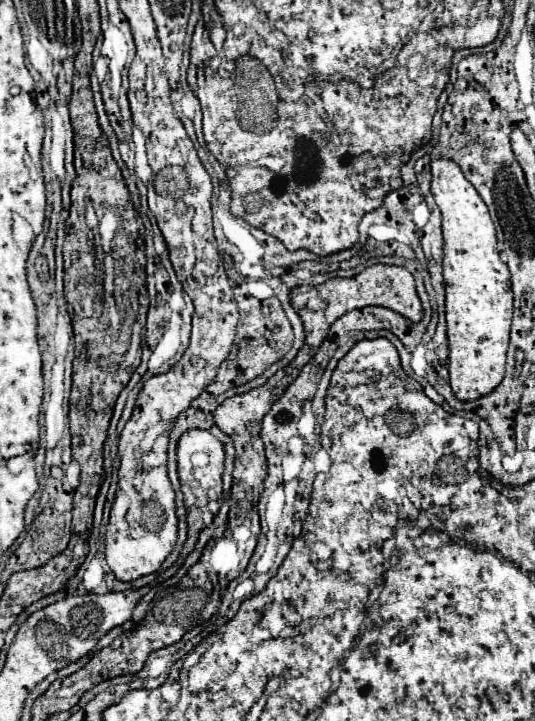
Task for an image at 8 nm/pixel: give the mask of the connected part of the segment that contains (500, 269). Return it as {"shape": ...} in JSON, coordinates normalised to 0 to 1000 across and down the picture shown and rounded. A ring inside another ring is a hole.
{"shape":[[[841,221],[807,223],[807,270],[826,293],[830,323],[830,395],[834,395],[834,462],[841,473],[841,537],[860,556],[882,556],[920,545],[938,523],[950,484],[950,462],[957,445],[957,401],[950,368],[935,359],[927,345],[927,320],[916,307],[912,287],[897,276],[882,254],[864,243],[860,232]]]}

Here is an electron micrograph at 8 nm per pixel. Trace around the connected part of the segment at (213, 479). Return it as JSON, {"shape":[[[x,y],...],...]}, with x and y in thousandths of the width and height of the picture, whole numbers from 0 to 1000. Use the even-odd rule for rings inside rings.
{"shape":[[[378,595],[348,598],[333,612],[333,662],[344,684],[344,700],[351,712],[351,748],[348,748],[348,773],[370,750],[370,739],[389,731],[411,706],[415,698],[415,653],[419,653],[419,620],[415,614]]]}

